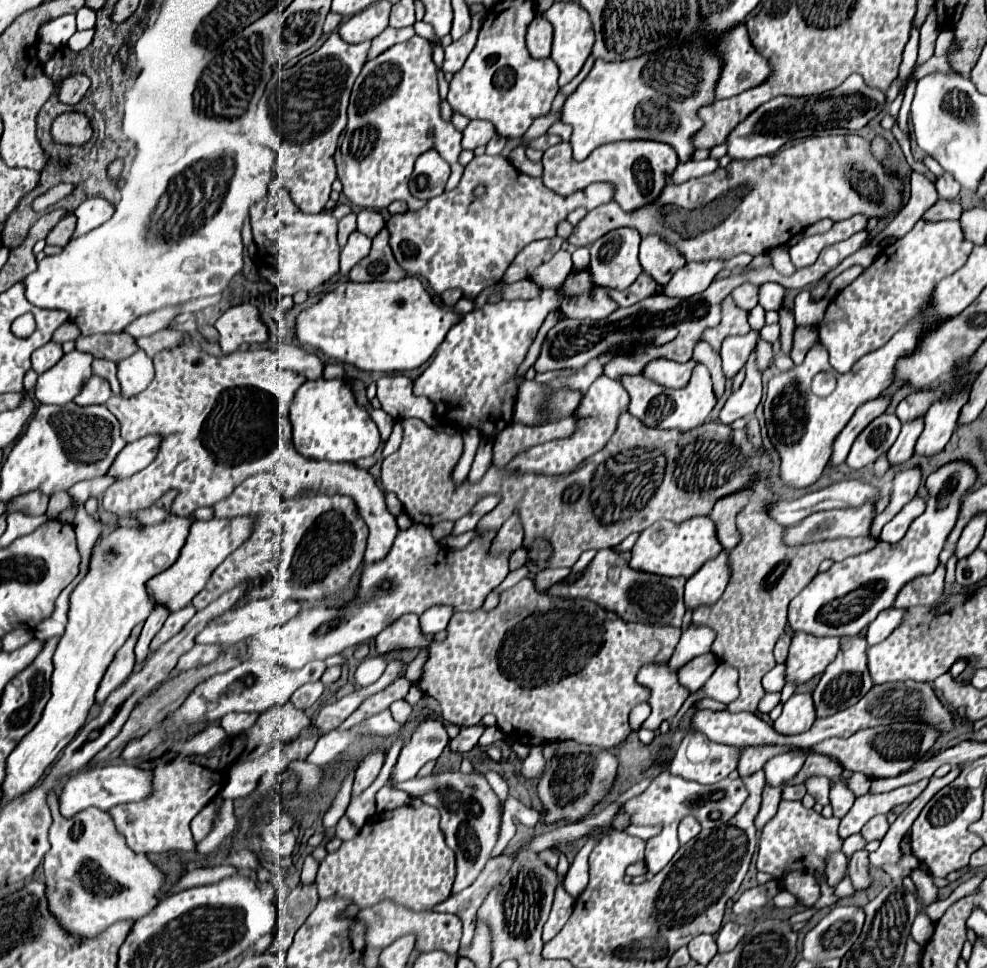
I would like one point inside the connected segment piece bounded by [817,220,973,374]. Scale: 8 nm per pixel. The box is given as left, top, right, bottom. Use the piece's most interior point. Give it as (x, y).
(864, 316)

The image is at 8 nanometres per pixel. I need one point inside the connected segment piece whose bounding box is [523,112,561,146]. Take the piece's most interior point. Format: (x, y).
(541, 125)

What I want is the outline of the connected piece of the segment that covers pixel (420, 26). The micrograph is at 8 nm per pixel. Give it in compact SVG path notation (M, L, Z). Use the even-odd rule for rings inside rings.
M415 22L415 34L419 34L421 38L425 38L425 40L429 40L431 44L439 44L441 40L433 34L433 28L429 26L429 24L425 24L425 22Z

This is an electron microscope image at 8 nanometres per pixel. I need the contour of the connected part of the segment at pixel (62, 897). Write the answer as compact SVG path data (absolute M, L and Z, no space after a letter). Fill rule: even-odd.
M51 804L53 824L49 828L49 852L45 854L45 884L49 910L71 934L97 936L119 920L137 920L157 906L157 892L163 884L163 874L147 860L125 846L125 838L113 826L107 812L89 808L73 818L61 818L57 806ZM87 862L93 862L97 872L91 872Z

